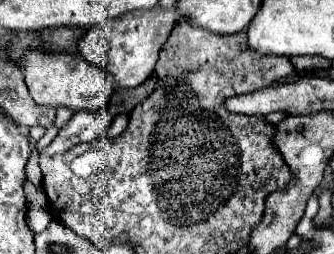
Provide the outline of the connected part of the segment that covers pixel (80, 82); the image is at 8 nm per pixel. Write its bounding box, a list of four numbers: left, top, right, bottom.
[23,51,113,111]

